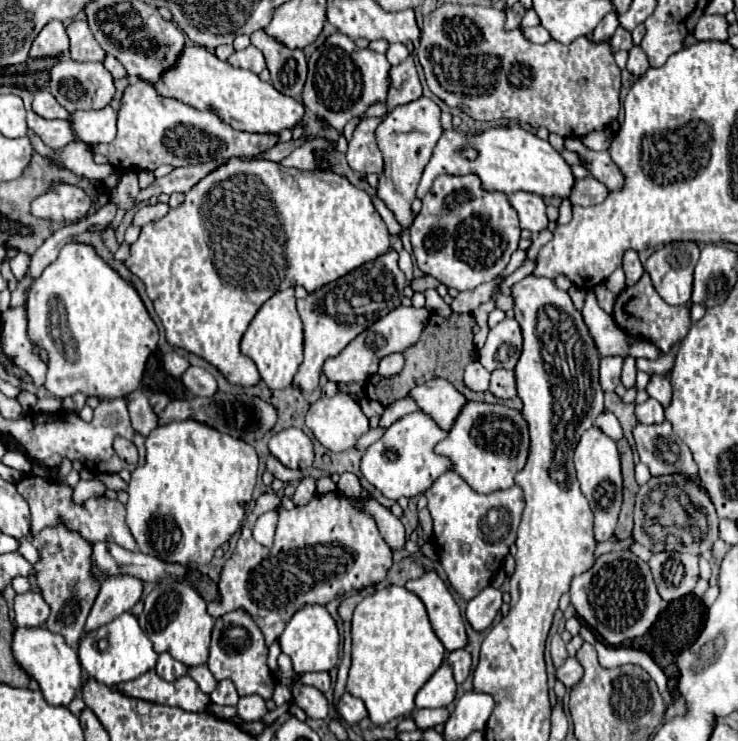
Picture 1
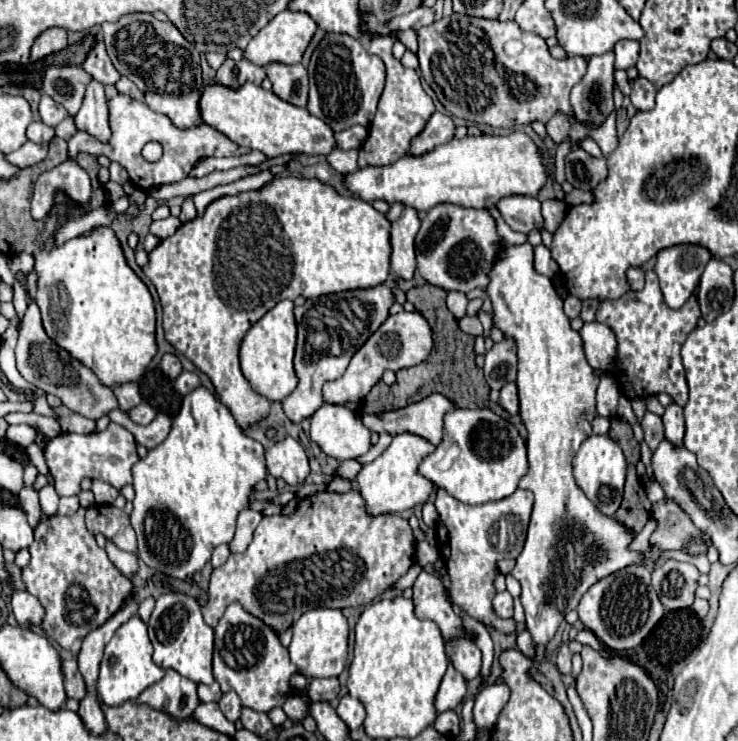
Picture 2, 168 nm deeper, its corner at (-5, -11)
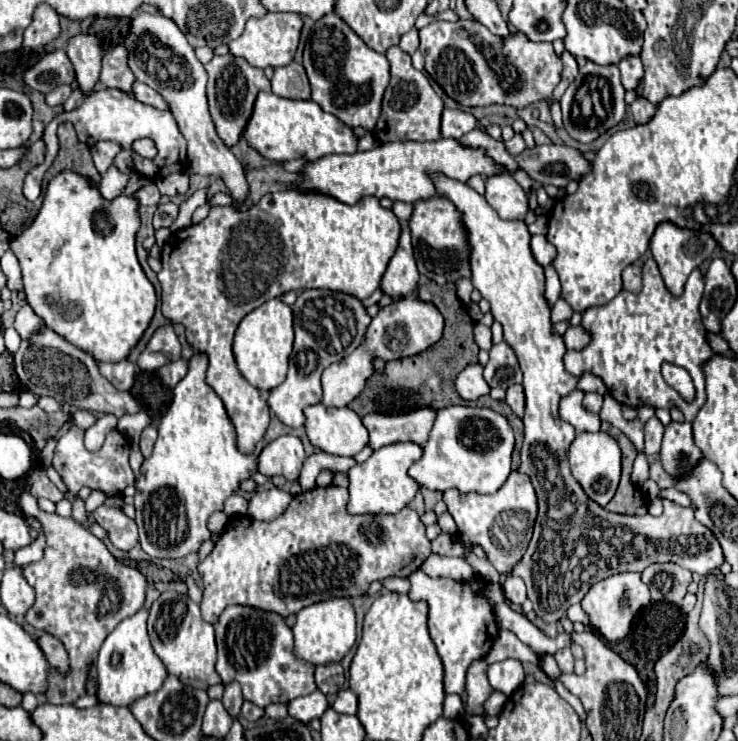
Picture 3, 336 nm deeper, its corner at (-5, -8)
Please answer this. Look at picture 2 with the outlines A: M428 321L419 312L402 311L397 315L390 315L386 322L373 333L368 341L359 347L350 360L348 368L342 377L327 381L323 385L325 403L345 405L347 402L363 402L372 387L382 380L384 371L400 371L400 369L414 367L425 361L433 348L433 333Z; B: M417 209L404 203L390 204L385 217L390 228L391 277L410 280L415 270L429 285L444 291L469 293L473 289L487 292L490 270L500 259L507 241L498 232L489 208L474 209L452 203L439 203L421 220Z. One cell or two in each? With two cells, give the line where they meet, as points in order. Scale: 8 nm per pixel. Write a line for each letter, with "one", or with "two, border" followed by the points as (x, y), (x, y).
A: one
B: two, border (421, 220), (414, 240), (414, 257), (417, 269)

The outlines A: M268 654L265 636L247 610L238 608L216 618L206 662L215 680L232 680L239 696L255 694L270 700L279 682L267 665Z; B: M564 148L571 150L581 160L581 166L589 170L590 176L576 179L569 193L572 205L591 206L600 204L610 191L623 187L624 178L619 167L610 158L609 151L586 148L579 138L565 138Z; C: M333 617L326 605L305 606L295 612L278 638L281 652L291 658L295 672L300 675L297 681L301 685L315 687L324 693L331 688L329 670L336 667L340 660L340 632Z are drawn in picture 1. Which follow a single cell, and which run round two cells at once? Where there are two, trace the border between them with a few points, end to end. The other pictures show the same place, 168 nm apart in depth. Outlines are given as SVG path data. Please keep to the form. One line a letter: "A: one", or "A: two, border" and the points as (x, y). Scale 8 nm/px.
A: one
B: two, border (590, 175), (594, 176), (609, 191)
C: two, border (328, 671), (307, 671), (299, 674)

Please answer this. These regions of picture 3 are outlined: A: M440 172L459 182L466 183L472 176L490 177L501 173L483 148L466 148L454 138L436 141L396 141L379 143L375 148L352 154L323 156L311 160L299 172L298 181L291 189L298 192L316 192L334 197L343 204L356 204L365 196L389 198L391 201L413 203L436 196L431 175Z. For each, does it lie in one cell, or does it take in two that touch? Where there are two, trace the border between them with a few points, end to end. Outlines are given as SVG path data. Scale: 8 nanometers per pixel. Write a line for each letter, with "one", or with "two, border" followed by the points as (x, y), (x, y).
A: one

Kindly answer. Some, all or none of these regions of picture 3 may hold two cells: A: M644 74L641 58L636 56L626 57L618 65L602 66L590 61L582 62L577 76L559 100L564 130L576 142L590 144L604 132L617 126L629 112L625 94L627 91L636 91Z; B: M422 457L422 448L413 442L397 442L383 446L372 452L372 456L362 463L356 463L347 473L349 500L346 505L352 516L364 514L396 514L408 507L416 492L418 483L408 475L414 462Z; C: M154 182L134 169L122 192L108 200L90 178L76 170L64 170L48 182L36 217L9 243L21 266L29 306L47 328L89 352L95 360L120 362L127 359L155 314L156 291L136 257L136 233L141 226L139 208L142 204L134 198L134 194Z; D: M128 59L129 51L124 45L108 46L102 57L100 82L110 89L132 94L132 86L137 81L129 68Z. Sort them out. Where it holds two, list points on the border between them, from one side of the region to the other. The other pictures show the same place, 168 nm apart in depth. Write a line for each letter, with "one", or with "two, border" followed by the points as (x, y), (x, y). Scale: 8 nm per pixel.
A: two, border (617, 65), (616, 67), (620, 72), (620, 81), (626, 91)
B: one
C: one
D: one

